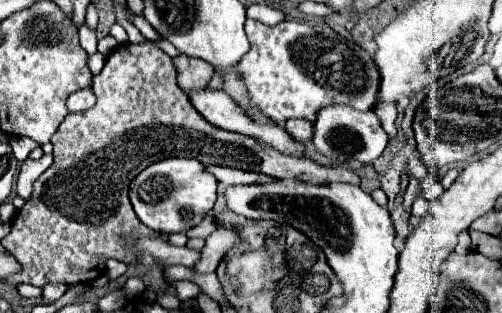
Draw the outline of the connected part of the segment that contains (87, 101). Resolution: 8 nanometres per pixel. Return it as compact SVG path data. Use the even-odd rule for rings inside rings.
M81 89L75 91L69 99L67 99L67 109L69 113L83 113L87 109L91 109L95 105L95 93L91 89Z

